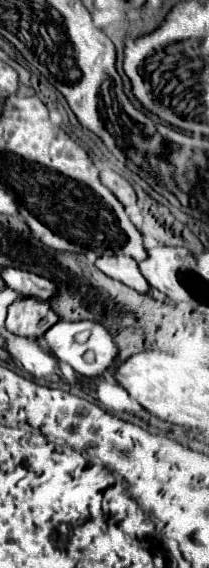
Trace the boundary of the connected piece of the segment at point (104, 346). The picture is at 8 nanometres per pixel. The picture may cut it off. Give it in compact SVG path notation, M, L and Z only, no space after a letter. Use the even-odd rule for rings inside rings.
M59 320L57 324L53 324L53 328L49 328L45 334L43 334L45 342L49 344L51 352L61 360L61 362L67 362L75 372L87 376L87 378L95 378L95 376L101 376L103 372L107 372L109 368L113 368L115 364L115 356L117 356L117 346L111 338L111 334L97 322L69 322L69 320ZM83 330L89 330L89 340L85 344L77 344L73 340L73 336L77 332L83 332Z

